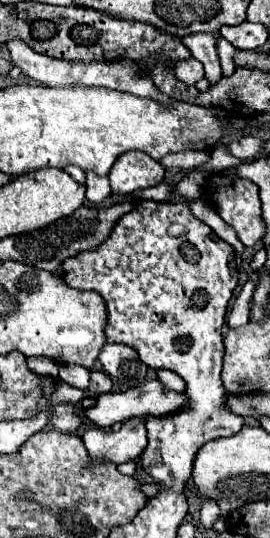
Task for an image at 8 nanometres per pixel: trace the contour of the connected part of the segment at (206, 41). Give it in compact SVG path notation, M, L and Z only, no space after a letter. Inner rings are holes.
M188 34L182 38L184 46L190 48L192 56L202 62L206 78L210 80L210 84L218 82L218 78L222 76L222 68L218 62L218 54L216 54L216 44L218 44L218 34Z

